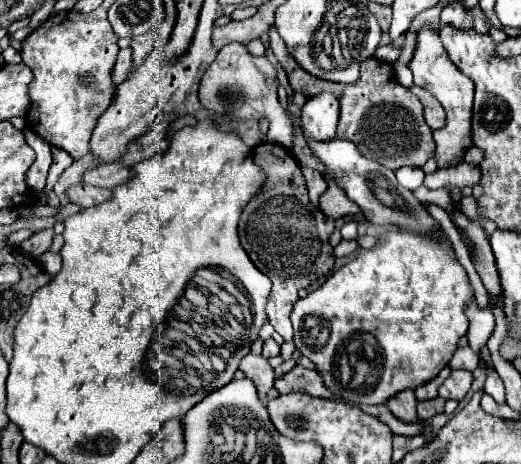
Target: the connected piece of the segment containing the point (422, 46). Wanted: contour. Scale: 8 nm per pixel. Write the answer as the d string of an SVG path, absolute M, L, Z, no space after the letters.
M425 24L417 32L417 46L413 52L411 62L407 64L413 72L415 86L421 86L429 90L445 108L447 112L447 124L443 130L433 132L433 138L437 142L437 166L449 166L453 162L459 162L463 152L473 146L471 142L471 106L473 106L473 80L467 78L457 66L451 62L447 50L443 48L443 42L439 38L439 30L433 24Z

